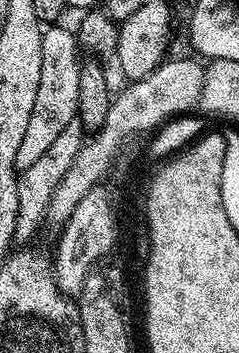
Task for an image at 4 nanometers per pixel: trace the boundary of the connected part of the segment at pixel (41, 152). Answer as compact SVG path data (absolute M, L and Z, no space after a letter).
M51 25L41 37L41 82L37 85L37 97L33 100L33 110L29 116L29 126L25 128L25 138L17 148L16 172L29 169L39 158L49 153L53 141L79 114L79 90L81 77L79 65L81 48L74 30L66 31L63 25Z

